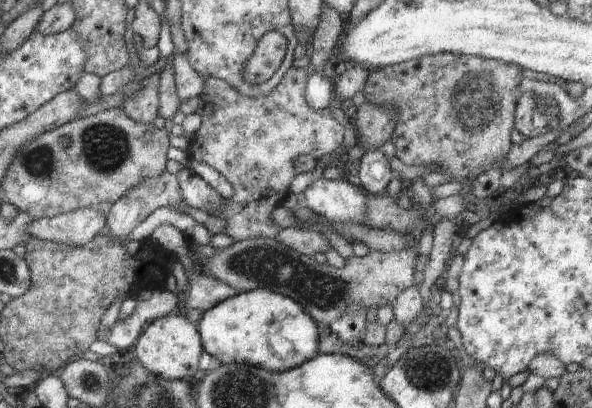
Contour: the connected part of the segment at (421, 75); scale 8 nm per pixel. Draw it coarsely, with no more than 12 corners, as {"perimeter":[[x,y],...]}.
{"perimeter":[[442,53],[370,69],[396,158],[461,182],[501,168],[523,68]]}

